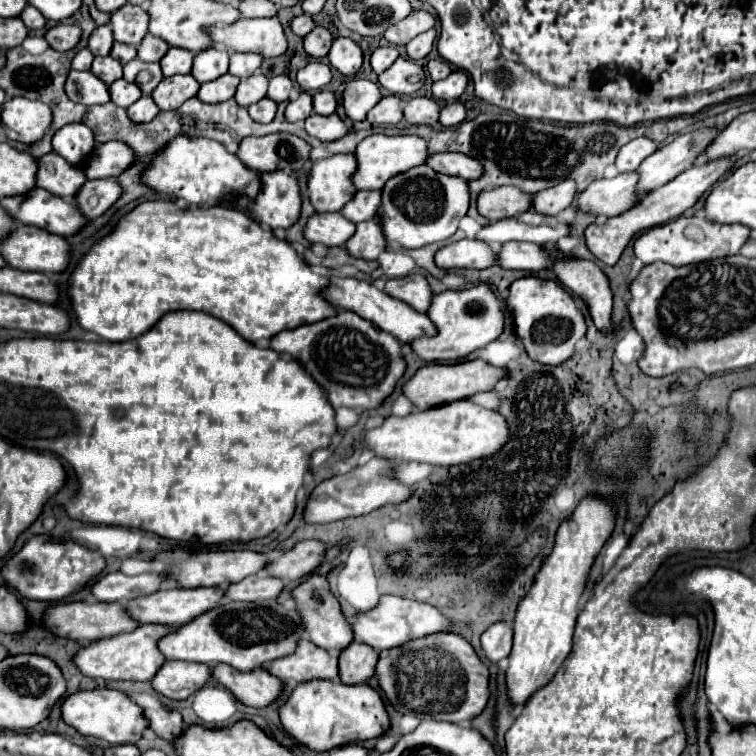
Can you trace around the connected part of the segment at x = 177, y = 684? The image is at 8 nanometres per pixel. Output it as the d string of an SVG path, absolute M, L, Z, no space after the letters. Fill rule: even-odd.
M166 660L150 682L158 694L172 700L186 700L190 694L200 690L208 678L210 668L206 664Z

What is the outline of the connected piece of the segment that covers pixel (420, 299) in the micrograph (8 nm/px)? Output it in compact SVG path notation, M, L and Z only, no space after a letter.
M408 274L404 278L386 280L384 292L396 300L408 302L408 306L412 306L416 312L426 312L432 298L430 286L422 274Z

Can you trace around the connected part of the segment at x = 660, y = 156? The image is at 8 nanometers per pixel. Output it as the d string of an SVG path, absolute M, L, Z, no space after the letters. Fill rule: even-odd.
M696 130L674 138L670 144L658 148L648 156L638 168L638 194L644 196L672 178L676 178L684 168L692 166L700 152L712 142L714 130Z

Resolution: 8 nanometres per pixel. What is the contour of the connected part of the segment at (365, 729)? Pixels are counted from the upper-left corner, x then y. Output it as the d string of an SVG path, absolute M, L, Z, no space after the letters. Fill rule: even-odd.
M314 680L298 684L280 706L284 730L314 752L328 752L336 746L382 736L390 722L384 702L376 690L366 684L342 684L340 680Z

